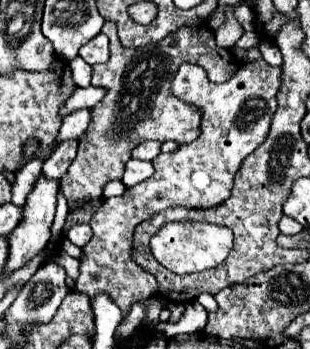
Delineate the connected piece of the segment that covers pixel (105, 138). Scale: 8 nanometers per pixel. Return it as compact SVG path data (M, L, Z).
M105 21L101 33L109 37L111 43L111 57L103 65L93 67L93 87L105 89L105 97L91 107L91 121L87 131L79 137L79 151L67 173L59 179L61 193L67 199L69 213L75 211L85 201L95 201L103 197L103 187L109 181L119 181L123 175L125 163L131 159L131 151L147 141L177 141L177 143L191 143L199 137L199 125L201 125L201 111L197 107L187 105L185 101L177 99L171 93L171 77L173 71L179 69L181 63L197 63L207 71L209 81L223 83L235 75L239 69L237 59L229 53L229 49L221 49L215 45L213 31L207 27L207 23L199 23L193 27L181 27L175 33L169 33L165 39L191 39L199 43L191 43L191 47L185 49L185 53L177 47L177 51L163 53L165 47L159 47L159 51L151 51L147 57L145 53L137 55L137 49L127 49L121 45L117 37L115 23Z

